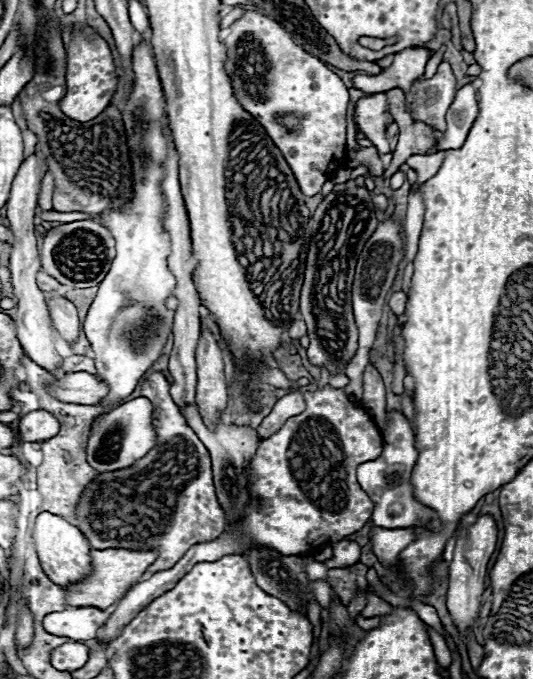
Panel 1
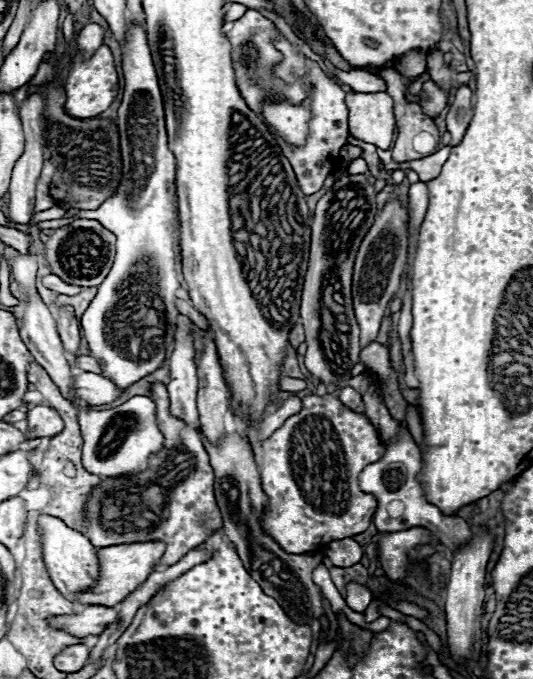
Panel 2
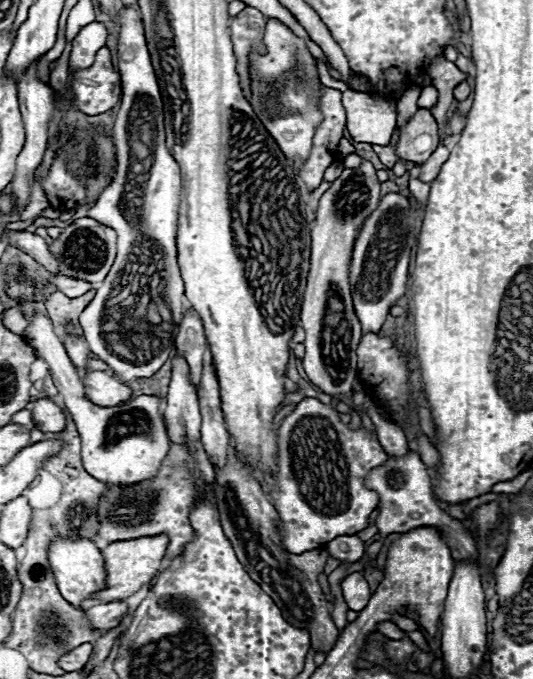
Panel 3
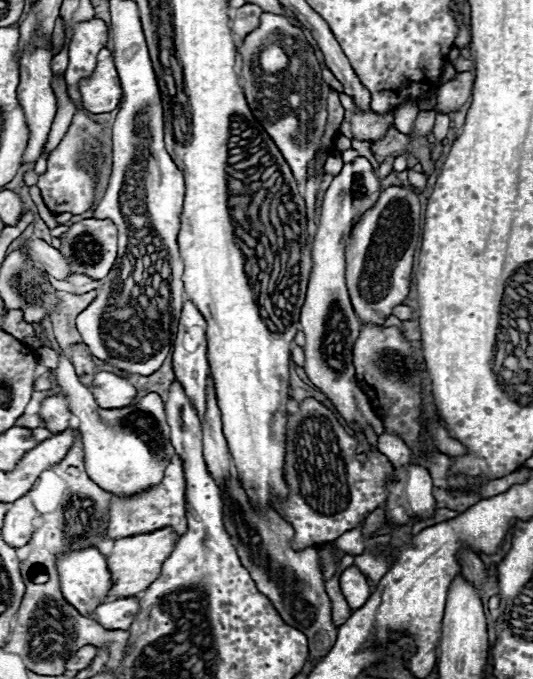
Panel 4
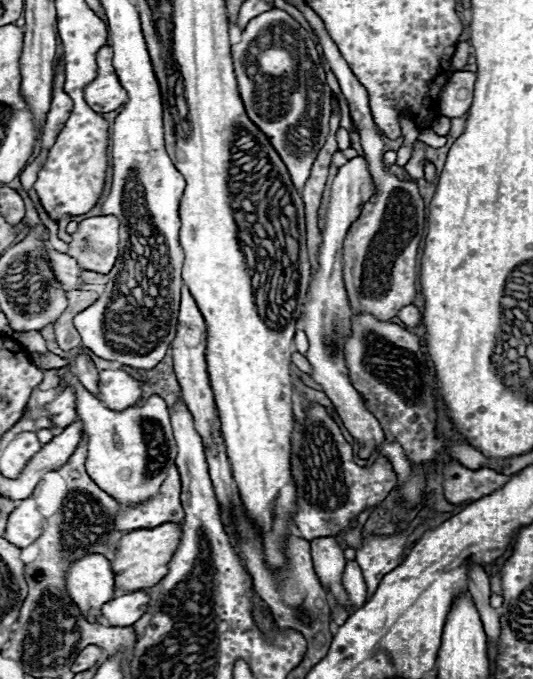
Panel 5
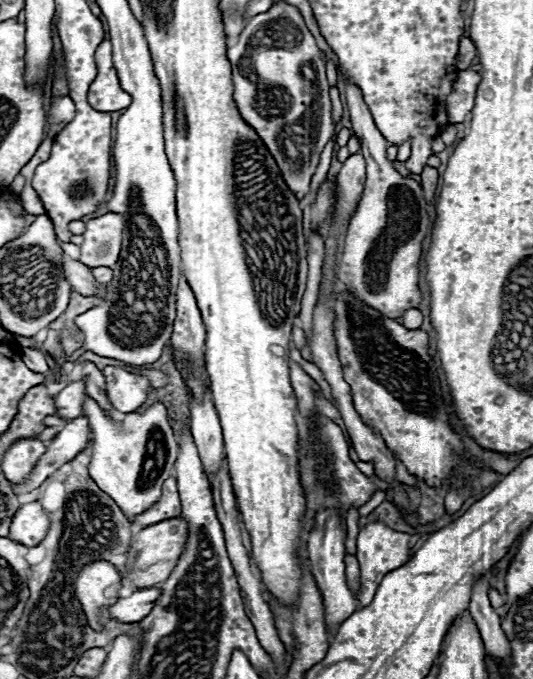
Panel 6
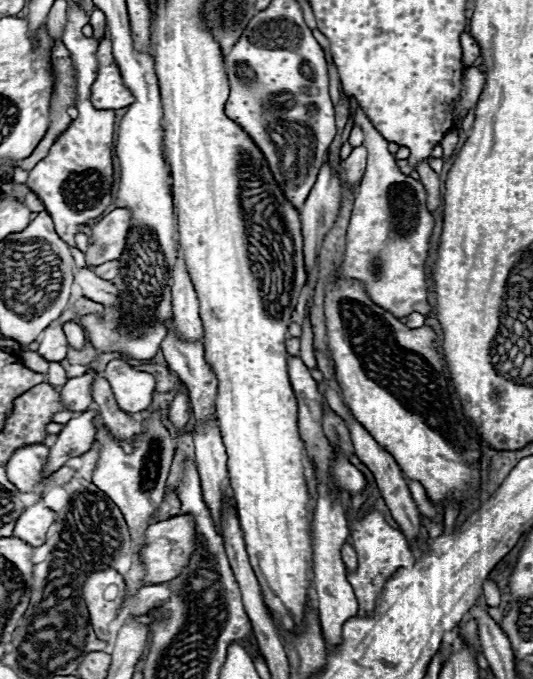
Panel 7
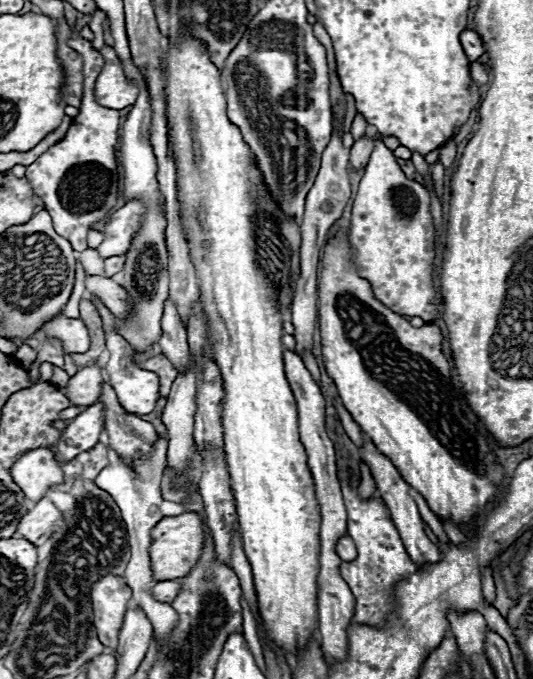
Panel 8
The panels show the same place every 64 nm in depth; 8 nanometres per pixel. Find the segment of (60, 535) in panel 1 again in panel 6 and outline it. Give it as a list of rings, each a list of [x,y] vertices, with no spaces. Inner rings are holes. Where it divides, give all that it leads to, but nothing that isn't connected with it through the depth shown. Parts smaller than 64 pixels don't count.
[[[94,560],[80,568],[74,580],[74,594],[80,600],[92,628],[102,630],[106,626],[110,620],[108,604],[112,604],[112,600],[118,600],[120,588],[120,574],[110,562]]]

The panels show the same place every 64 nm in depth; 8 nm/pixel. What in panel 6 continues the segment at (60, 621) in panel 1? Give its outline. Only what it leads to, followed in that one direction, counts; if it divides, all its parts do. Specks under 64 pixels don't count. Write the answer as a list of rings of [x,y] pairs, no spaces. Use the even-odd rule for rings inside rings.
[[[158,588],[136,590],[132,596],[120,598],[116,604],[108,606],[110,618],[112,620],[118,620],[122,624],[140,622],[152,610],[152,604],[158,600],[158,596],[160,596],[160,590]]]

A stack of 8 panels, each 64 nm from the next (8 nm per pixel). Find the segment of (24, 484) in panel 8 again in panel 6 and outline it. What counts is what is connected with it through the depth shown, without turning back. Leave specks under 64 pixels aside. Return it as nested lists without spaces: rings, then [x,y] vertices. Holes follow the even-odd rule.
[[[20,438],[16,440],[4,454],[2,458],[2,472],[4,476],[14,482],[20,484],[28,472],[32,472],[36,460],[44,454],[44,442],[40,442],[38,438]]]

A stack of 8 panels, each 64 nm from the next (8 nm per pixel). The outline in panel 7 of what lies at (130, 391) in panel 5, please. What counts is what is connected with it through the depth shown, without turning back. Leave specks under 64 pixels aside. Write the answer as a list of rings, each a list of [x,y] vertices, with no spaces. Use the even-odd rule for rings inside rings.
[[[118,358],[106,366],[104,378],[110,382],[120,410],[134,414],[150,406],[152,394],[156,390],[156,380],[152,374],[138,372],[134,366]]]

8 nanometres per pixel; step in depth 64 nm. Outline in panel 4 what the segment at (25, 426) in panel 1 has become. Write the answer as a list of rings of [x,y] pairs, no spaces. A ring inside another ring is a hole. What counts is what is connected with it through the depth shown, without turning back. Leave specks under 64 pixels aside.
[[[50,396],[42,402],[40,418],[44,420],[44,428],[52,434],[64,432],[70,422],[70,410],[64,396]]]

